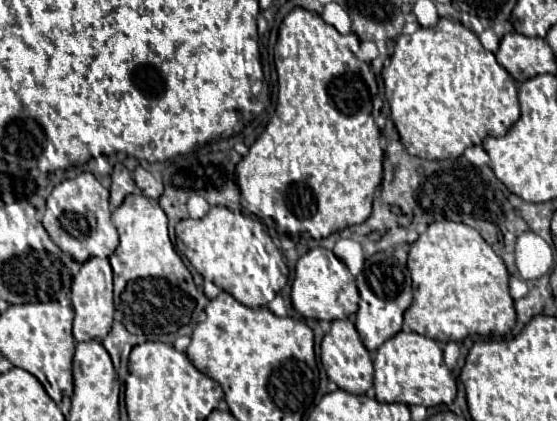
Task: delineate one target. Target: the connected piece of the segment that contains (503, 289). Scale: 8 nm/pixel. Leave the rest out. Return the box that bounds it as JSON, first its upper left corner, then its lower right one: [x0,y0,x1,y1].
[405,220,515,344]

